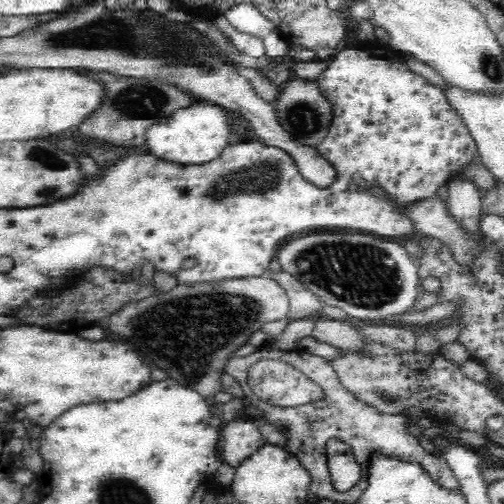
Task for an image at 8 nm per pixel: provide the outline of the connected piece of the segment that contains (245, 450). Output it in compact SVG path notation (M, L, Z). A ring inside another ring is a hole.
M240 417L229 421L221 434L224 438L225 462L234 467L267 442L258 431L255 420L250 418Z

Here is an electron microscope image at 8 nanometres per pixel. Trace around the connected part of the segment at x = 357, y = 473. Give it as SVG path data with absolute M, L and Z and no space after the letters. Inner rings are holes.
M330 436L325 445L326 469L334 491L345 493L362 480L361 466L352 447L339 436Z

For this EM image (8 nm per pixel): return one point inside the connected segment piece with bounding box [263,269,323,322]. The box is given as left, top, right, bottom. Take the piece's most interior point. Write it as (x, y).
(303, 304)

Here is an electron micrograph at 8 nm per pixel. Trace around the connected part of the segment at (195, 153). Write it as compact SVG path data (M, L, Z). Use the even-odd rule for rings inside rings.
M198 104L198 106L180 108L174 114L170 114L168 120L148 126L144 132L144 143L140 151L182 166L201 165L202 162L214 160L222 152L222 148L228 146L229 134L230 129L222 108L210 104Z

